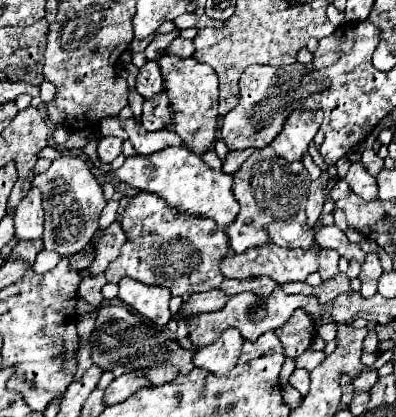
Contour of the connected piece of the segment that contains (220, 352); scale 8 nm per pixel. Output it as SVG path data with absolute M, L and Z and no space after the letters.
M227 329L227 333L219 337L219 341L195 351L193 363L195 367L207 369L217 377L227 375L239 361L241 345L243 345L241 333L237 329Z

